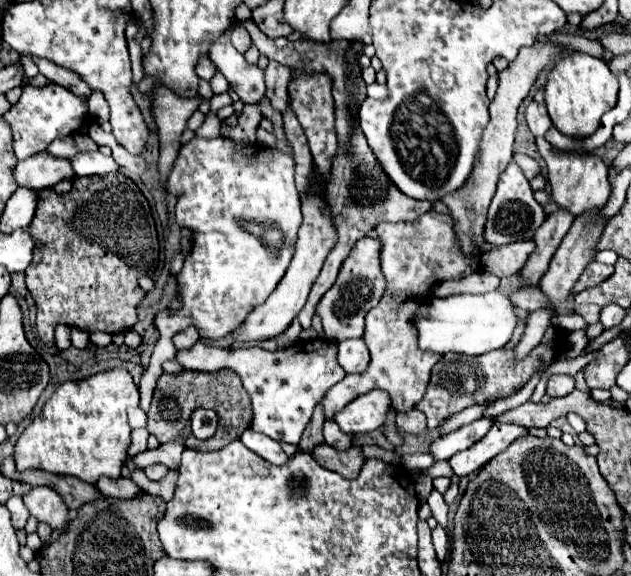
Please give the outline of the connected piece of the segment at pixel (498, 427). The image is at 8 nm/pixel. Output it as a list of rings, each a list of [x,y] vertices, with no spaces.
[[[496,423],[476,445],[472,445],[466,451],[456,453],[450,459],[452,471],[458,477],[466,477],[466,475],[478,471],[480,467],[484,467],[492,457],[506,451],[512,441],[516,441],[518,437],[524,437],[524,435],[528,435],[528,431],[524,427],[518,427],[512,423],[506,423],[506,425]]]

